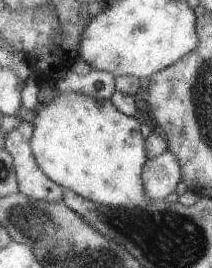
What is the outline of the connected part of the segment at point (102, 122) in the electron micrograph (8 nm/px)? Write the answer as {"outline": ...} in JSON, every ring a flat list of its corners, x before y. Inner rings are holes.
{"outline":[[60,92,52,101,39,104,33,123,32,146,39,167,64,189,74,191,83,199,110,208,138,208,156,202,147,193,143,174,150,157,140,121,120,112,110,100,96,100,80,92]]}

